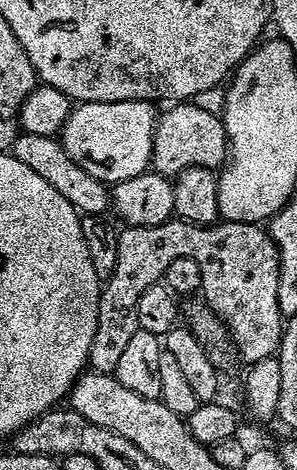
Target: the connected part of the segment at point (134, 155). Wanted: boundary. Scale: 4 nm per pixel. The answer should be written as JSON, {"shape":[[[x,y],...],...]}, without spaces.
{"shape":[[[147,99],[77,103],[59,132],[61,148],[79,167],[100,183],[112,185],[146,174],[153,151],[154,104]]]}

